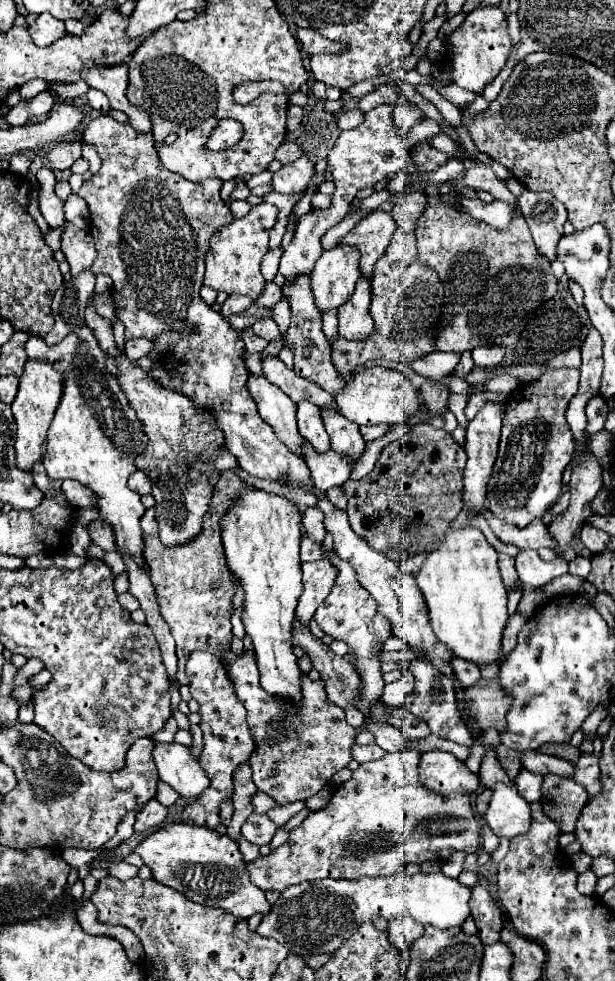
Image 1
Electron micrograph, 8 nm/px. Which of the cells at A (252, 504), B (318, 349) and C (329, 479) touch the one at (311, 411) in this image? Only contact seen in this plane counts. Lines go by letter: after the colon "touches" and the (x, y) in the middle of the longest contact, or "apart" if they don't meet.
A: apart
B: apart
C: touches (314, 450)

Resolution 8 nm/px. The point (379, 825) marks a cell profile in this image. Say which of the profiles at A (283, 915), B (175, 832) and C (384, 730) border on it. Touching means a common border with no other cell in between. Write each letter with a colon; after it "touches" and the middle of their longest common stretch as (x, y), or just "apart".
A: touches (341, 879)
B: touches (252, 880)
C: touches (395, 751)

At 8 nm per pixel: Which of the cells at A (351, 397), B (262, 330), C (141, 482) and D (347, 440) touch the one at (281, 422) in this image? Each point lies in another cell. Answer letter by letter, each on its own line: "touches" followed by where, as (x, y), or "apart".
A: apart
B: apart
C: apart
D: apart

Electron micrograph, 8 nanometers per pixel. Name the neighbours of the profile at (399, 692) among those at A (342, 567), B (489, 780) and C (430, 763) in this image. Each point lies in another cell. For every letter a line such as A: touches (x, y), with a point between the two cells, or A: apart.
A: touches (382, 693)
B: apart
C: apart

